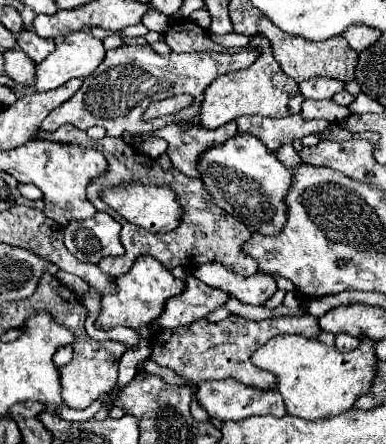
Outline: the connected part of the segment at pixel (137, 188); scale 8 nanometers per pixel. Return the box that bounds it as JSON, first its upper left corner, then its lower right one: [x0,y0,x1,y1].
[102,184,182,232]

